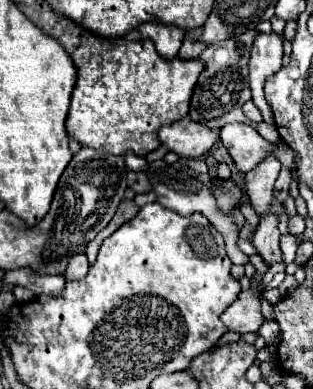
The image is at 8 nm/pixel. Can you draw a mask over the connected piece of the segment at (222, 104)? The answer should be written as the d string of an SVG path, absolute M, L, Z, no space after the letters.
M248 29L238 37L232 37L230 41L222 41L220 45L206 45L204 53L200 55L204 63L204 71L198 77L198 83L192 93L190 101L190 111L188 117L196 123L208 125L210 129L220 129L226 123L248 123L244 117L240 105L250 99L250 89L248 89L248 57L250 57L250 47L254 43L254 37L258 37L258 29Z

